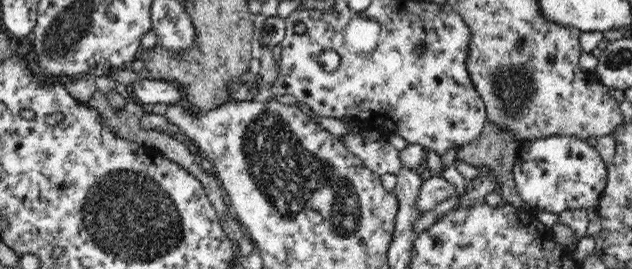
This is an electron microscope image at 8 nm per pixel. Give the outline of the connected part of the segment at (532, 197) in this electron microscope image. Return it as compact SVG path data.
M554 135L530 141L526 145L526 149L518 156L513 166L513 178L518 194L534 208L535 212L550 211L562 215L566 211L576 211L576 209L585 211L588 207L598 205L606 187L607 169L594 146L570 135Z

